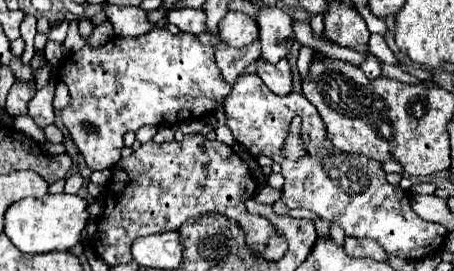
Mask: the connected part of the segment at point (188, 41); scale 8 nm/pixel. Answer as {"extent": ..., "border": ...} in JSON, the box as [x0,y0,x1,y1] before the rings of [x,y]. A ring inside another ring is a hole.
{"extent":[57,28,231,170],"border":[[[155,28],[145,36],[133,36],[133,38],[115,36],[113,40],[109,40],[99,48],[91,48],[89,44],[85,44],[81,50],[69,54],[61,62],[57,74],[71,94],[69,106],[63,110],[63,124],[69,130],[85,164],[91,170],[111,168],[111,164],[115,164],[121,158],[125,132],[129,130],[135,132],[147,124],[159,126],[159,124],[177,124],[183,120],[201,118],[203,114],[213,112],[215,102],[223,100],[231,90],[231,86],[219,74],[211,46],[203,46],[195,38],[195,34],[187,32],[171,34],[167,28]],[[83,122],[91,122],[97,132],[89,134],[83,128]]]}

